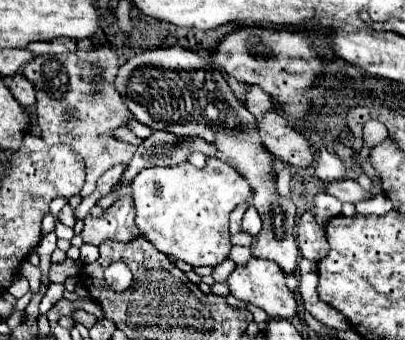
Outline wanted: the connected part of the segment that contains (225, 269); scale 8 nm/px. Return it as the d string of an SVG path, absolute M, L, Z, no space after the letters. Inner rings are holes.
M225 259L225 261L221 261L219 265L213 267L213 273L211 273L211 275L213 275L213 279L215 279L217 283L223 283L233 269L235 269L235 263L233 263L231 259Z

